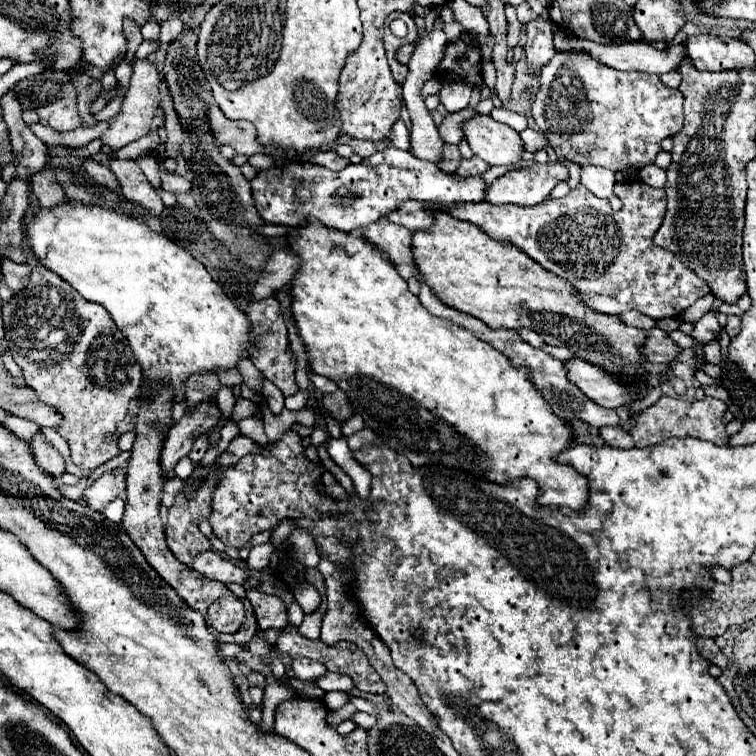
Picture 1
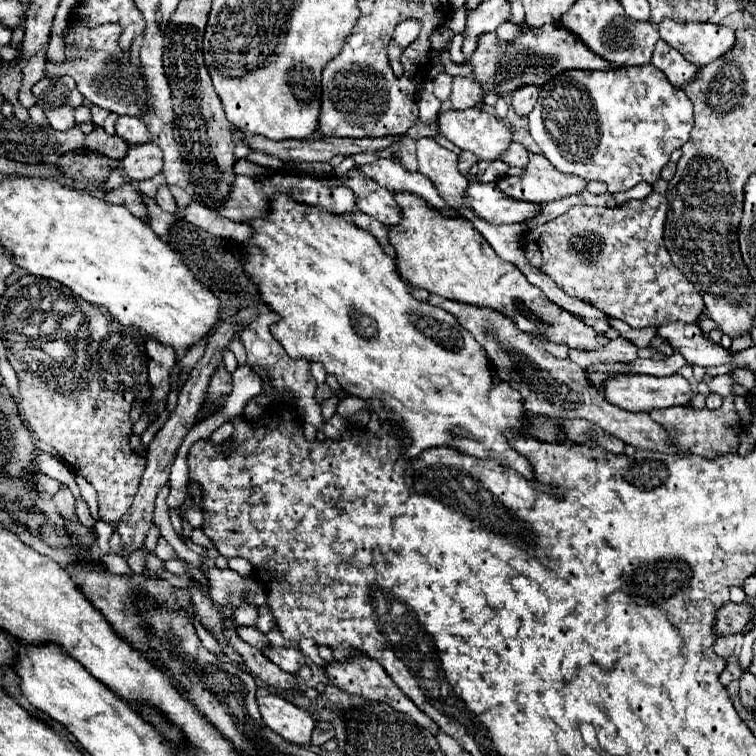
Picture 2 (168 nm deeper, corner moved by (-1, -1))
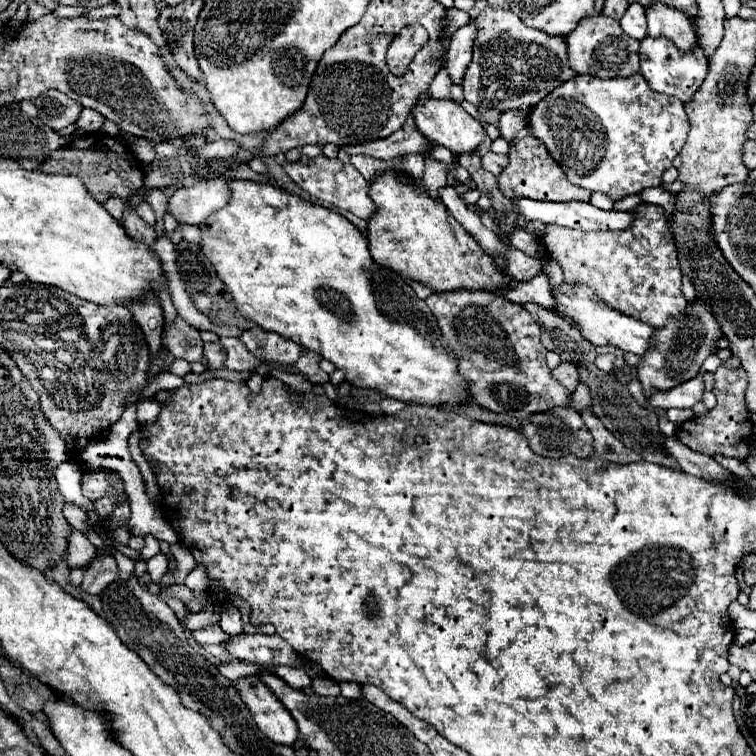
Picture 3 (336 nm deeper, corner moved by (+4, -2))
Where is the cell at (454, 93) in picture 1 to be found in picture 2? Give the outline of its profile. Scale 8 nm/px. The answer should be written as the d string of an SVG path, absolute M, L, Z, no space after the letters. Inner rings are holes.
M545 24L537 30L523 32L515 42L507 46L499 46L497 34L487 32L485 36L479 36L479 46L471 58L475 76L471 78L453 78L453 92L451 92L451 108L453 110L467 110L473 108L477 102L481 102L481 96L489 90L495 90L495 76L493 72L499 72L499 94L507 94L517 90L523 84L545 84L551 76L579 68L579 70L615 70L615 64L605 64L601 56L593 56L577 36L573 36L569 30L565 30L561 24Z

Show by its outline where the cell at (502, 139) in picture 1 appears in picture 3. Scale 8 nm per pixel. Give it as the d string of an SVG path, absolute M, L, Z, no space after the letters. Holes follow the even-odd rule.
M426 99L418 111L418 103L412 107L412 117L416 123L416 129L430 139L436 145L442 145L446 149L450 149L454 155L462 155L462 153L472 153L478 149L478 145L484 139L484 127L472 119L456 101L450 99Z

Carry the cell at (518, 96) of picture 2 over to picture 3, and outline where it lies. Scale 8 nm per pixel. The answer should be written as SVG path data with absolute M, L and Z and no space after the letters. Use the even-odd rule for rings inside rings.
M506 111L506 113L502 113L500 123L498 123L500 135L508 143L512 143L512 139L516 137L516 133L522 131L524 127L526 127L526 113L522 113L522 111Z

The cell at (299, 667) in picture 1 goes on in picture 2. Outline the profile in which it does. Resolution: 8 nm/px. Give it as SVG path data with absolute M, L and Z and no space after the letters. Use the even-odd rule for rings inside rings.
M269 648L263 652L271 662L275 662L281 670L289 672L289 674L297 674L303 666L305 666L305 656L301 650L295 648Z

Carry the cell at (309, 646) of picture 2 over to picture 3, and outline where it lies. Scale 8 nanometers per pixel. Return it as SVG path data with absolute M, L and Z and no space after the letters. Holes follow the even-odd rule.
M342 682L339 683L341 688L341 695L348 698L348 699L357 699L360 697L362 698L362 690L361 685L359 686L358 683L349 683L349 682Z

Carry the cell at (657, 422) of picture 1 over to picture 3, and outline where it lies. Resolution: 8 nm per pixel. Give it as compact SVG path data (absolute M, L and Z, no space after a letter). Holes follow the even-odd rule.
M724 365L718 367L714 373L716 387L713 389L718 403L712 411L708 411L704 417L694 417L686 423L680 425L678 429L678 439L690 447L692 451L704 453L704 455L714 455L720 453L724 457L732 457L738 461L744 461L750 453L750 441L752 441L752 421L750 413L744 405L744 391L748 387L748 377L744 369L726 369Z

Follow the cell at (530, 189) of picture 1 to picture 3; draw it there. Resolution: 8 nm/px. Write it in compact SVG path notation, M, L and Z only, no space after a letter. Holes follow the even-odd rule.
M526 135L524 139L512 143L508 159L508 167L498 175L498 185L504 197L528 197L538 201L590 201L592 193L572 185L542 141L538 141L534 135Z

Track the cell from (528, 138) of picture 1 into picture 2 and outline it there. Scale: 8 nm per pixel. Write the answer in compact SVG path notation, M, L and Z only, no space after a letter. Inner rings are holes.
M513 142L509 146L509 150L501 156L501 160L507 162L509 166L525 166L529 162L529 150L523 144Z

